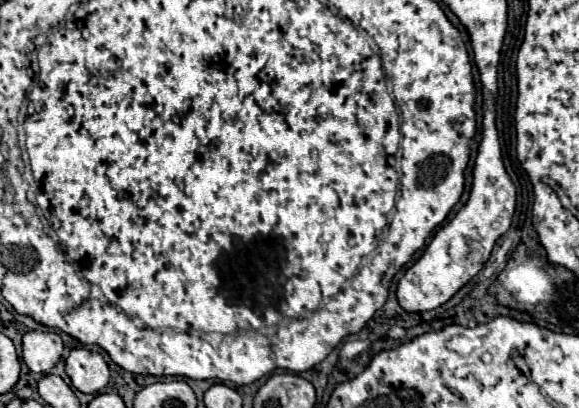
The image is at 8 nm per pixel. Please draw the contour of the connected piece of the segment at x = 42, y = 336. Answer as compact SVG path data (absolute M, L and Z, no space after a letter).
M33 330L23 336L23 362L31 372L51 372L63 354L63 340L55 332Z

